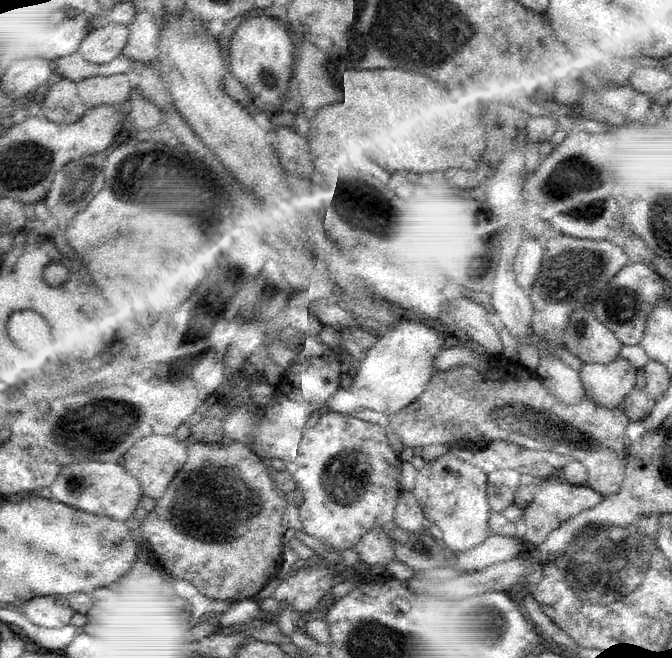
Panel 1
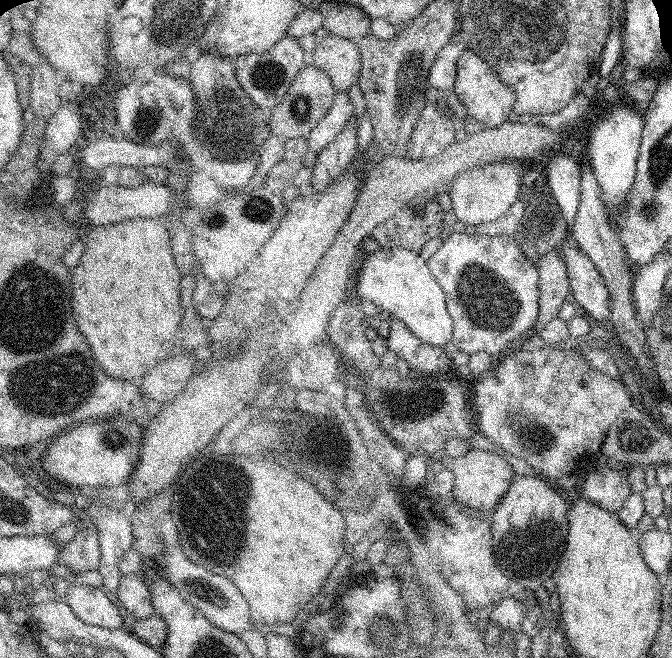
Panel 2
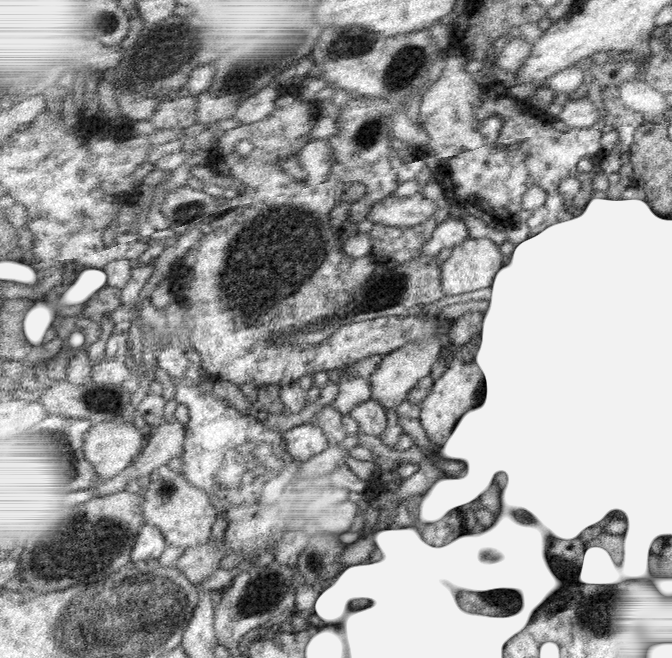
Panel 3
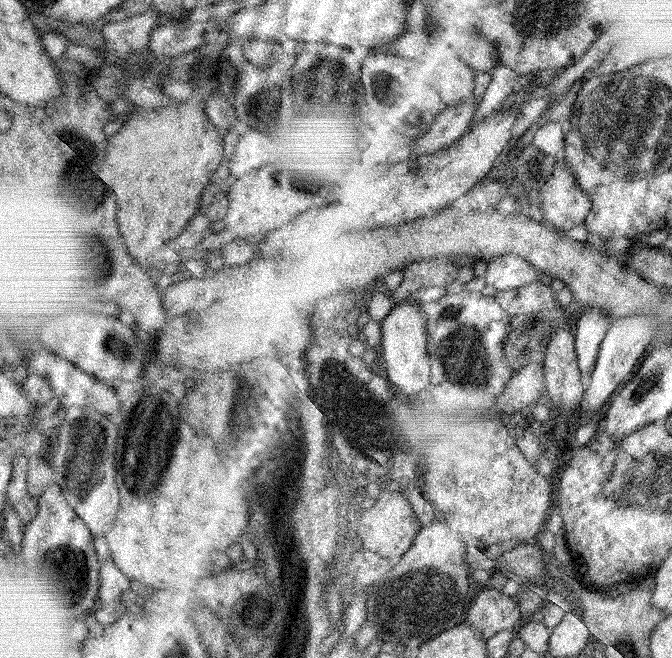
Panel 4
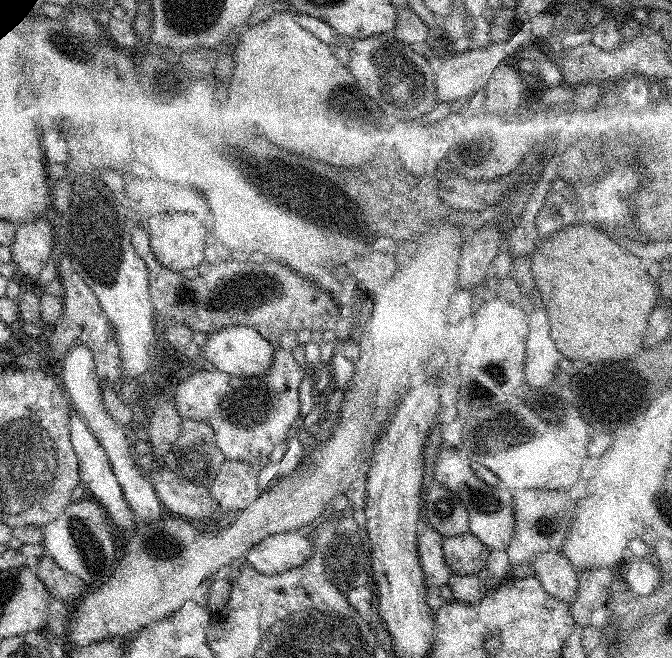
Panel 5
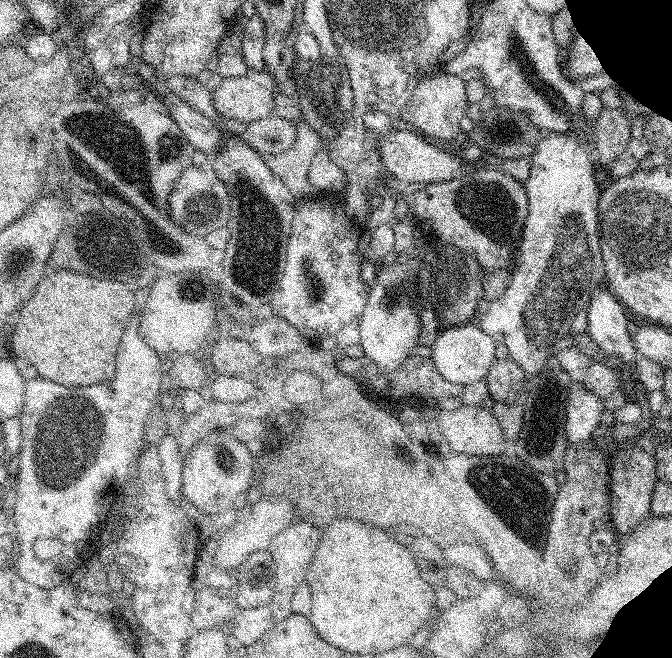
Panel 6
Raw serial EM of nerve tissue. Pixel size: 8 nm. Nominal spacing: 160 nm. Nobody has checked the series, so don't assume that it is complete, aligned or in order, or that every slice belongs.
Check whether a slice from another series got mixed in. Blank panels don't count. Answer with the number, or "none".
3

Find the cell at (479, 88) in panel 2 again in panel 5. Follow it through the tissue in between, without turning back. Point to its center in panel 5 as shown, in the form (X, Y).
(282, 552)

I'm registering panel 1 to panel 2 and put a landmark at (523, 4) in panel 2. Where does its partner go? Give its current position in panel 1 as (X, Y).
(619, 563)

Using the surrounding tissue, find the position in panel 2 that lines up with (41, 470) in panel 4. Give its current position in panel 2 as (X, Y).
(136, 586)

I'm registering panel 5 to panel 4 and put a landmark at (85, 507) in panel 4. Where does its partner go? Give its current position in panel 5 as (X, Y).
(360, 40)

